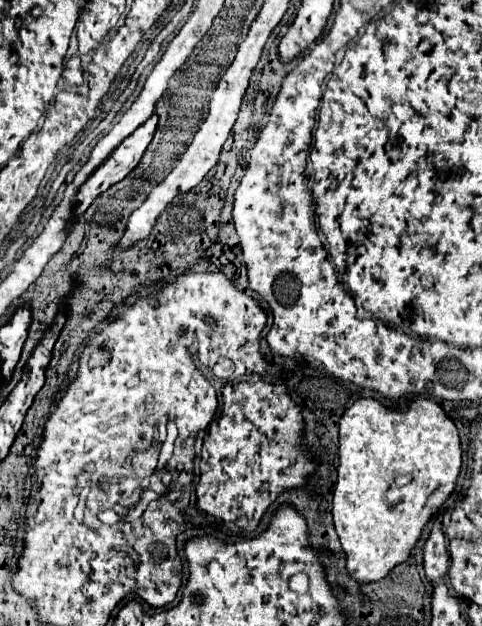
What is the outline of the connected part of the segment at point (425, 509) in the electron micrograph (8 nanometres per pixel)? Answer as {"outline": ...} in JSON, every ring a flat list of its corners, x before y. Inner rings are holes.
{"outline":[[416,397,404,413,390,411,374,399,358,399,340,419,338,449,340,465,332,499,332,515,346,553,346,567,350,577,360,583,378,581,410,557,424,525,456,489,462,467,460,435,452,419,432,399],[398,475,410,475,410,483,398,485]]}

